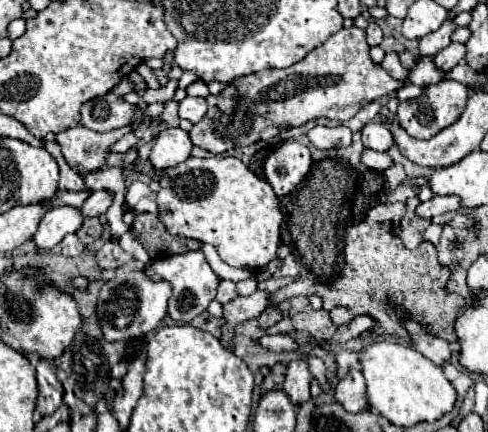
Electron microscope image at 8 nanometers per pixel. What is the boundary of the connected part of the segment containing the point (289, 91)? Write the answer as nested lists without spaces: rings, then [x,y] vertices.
[[[344,27],[292,67],[264,69],[232,81],[216,97],[208,95],[208,111],[204,119],[190,129],[190,141],[214,155],[226,153],[260,139],[272,139],[280,135],[282,129],[300,127],[320,117],[346,121],[366,103],[378,101],[402,85],[404,83],[392,79],[380,65],[370,61],[366,31]]]

